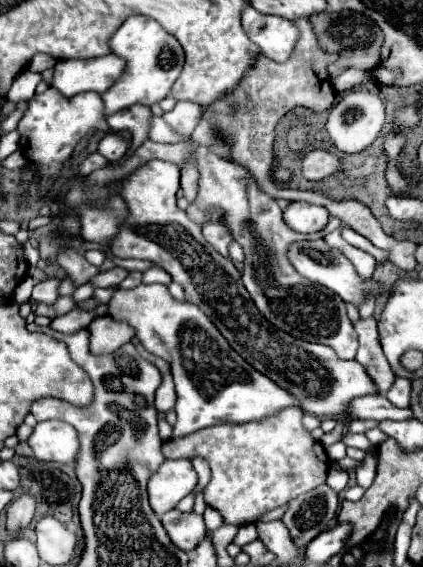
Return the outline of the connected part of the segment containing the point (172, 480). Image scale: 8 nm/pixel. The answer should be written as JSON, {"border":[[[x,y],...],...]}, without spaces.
{"border":[[[164,461],[148,483],[150,507],[156,515],[174,509],[180,499],[190,495],[196,483],[198,475],[190,461]]]}

